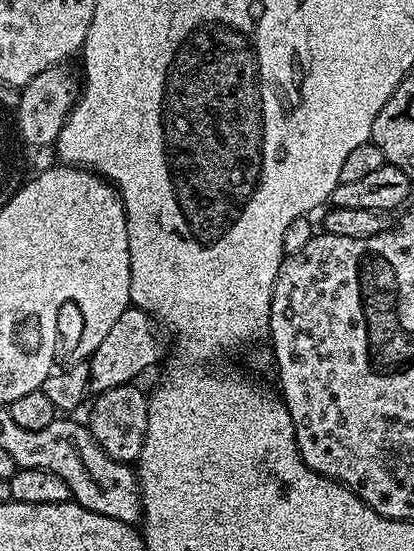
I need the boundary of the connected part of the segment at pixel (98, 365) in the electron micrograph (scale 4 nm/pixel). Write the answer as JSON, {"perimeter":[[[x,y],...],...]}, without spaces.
{"perimeter":[[[126,308],[119,320],[108,330],[107,337],[100,342],[92,356],[89,357],[89,393],[98,395],[115,389],[116,386],[135,381],[136,375],[148,366],[154,365],[162,356],[162,344],[154,332],[153,319],[139,308]]]}

